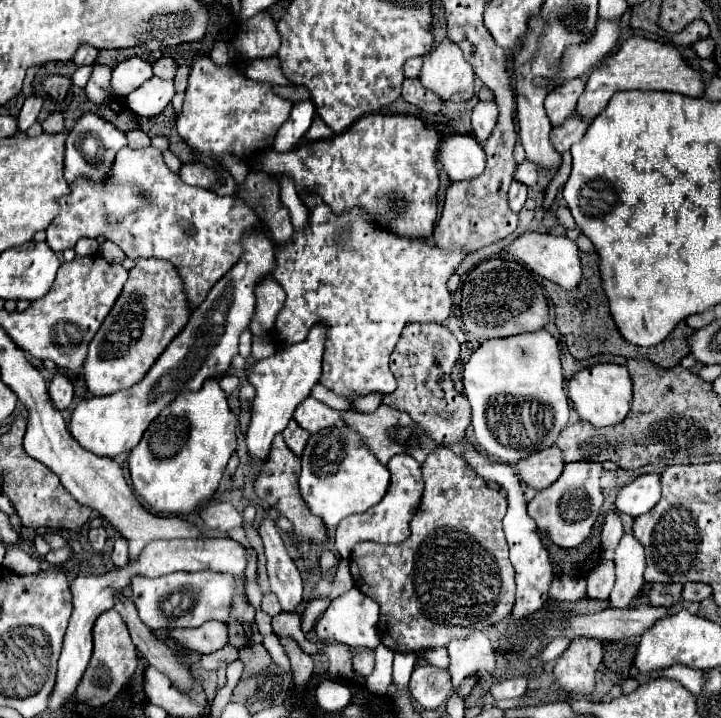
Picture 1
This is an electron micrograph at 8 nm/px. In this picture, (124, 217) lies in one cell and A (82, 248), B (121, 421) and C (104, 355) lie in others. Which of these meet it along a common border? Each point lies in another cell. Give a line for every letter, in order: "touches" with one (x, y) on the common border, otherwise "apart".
A: touches (81, 237)
B: touches (231, 267)
C: touches (177, 272)

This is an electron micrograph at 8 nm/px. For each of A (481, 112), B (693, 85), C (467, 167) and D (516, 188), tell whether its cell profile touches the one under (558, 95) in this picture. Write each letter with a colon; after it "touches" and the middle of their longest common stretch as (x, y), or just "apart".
A: apart
B: touches (579, 97)
C: apart
D: apart

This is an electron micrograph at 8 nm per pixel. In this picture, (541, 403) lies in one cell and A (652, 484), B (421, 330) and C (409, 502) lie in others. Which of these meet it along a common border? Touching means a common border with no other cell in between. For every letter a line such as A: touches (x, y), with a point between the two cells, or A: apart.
A: apart
B: touches (469, 406)
C: apart

